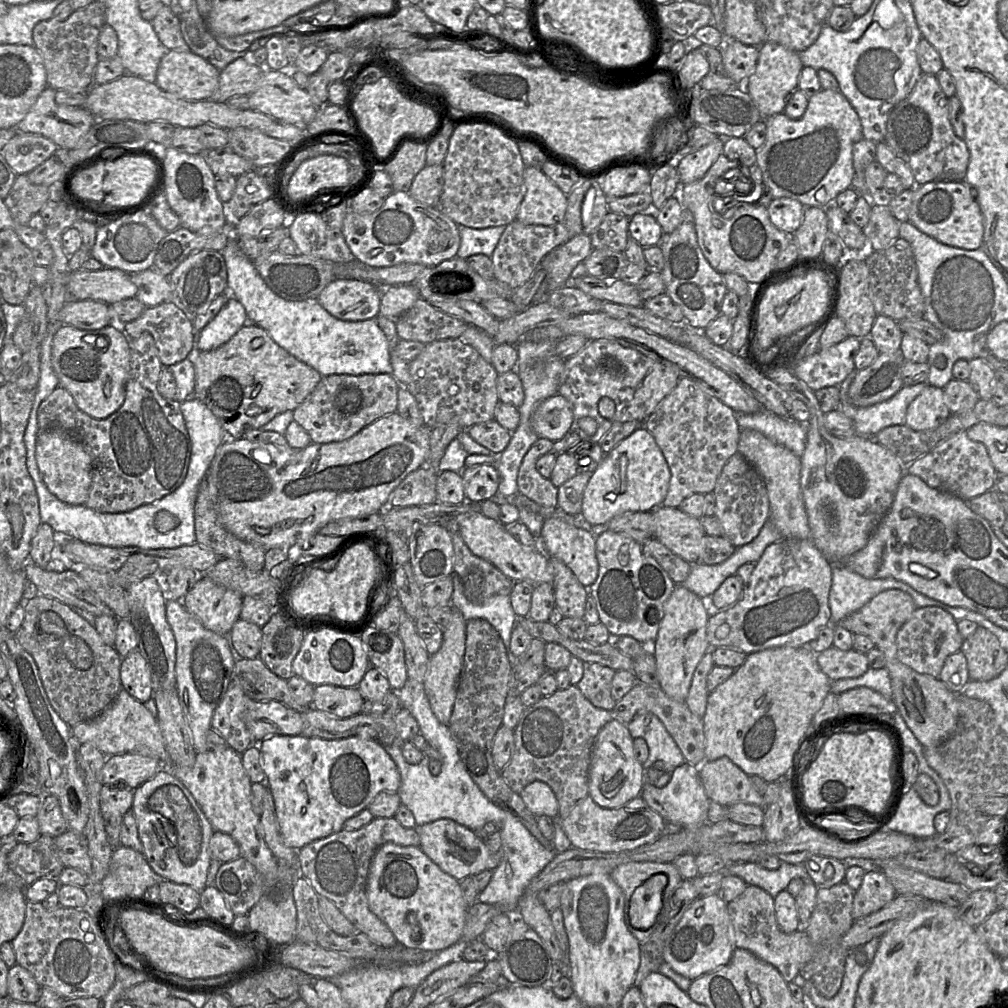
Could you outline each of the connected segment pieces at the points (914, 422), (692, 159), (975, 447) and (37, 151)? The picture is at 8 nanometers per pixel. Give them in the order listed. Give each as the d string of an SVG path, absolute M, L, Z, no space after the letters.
M927 385L908 406L905 425L914 431L933 430L950 415L944 390Z
M717 137L710 144L677 160L675 166L678 171L680 186L693 183L706 175L710 167L723 153L724 140Z
M966 431L942 441L930 452L905 466L906 473L918 476L931 488L953 494L965 501L995 488L996 470L986 446L970 440Z
M17 132L1 150L5 160L17 174L27 174L46 159L58 146L39 134Z

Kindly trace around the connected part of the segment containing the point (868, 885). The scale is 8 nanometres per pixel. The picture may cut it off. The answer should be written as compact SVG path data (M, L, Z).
M867 869L861 886L854 893L853 920L858 920L880 910L896 895L893 885L881 871Z

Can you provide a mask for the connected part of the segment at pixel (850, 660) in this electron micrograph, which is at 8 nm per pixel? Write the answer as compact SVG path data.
M832 646L818 654L816 660L831 681L858 678L869 669L866 654L855 649L843 651Z

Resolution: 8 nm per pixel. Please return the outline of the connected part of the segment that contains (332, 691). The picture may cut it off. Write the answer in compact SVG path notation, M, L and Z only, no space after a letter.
M314 686L312 707L339 718L347 718L361 713L363 703L364 698L357 687Z

